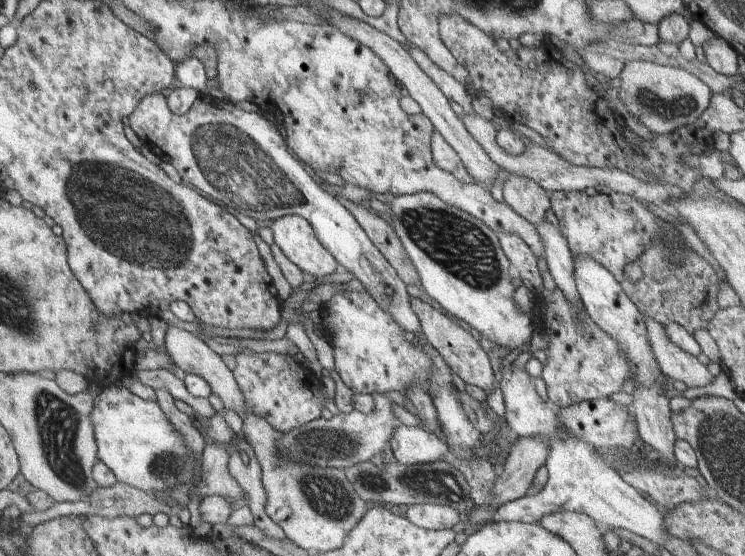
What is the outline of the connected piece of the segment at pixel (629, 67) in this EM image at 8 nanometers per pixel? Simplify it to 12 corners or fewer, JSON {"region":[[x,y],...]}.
{"region":[[624,61],[630,115],[653,134],[694,126],[714,86],[686,69]]}

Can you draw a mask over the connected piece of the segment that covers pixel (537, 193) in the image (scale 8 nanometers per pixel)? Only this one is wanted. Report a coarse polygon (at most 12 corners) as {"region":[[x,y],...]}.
{"region":[[510,173],[503,198],[533,225],[552,211],[545,187]]}

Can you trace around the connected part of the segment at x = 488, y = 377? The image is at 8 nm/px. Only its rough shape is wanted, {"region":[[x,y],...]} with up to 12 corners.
{"region":[[414,296],[428,343],[466,385],[494,391],[491,354],[471,332]]}

